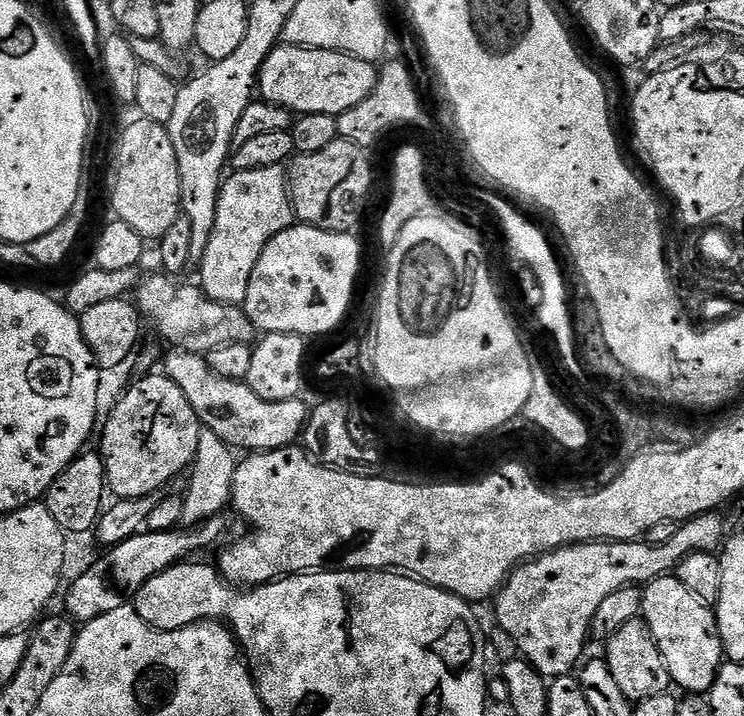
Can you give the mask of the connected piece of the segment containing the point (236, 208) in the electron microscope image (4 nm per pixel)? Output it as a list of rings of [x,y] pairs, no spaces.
[[[262,166],[260,170],[233,171],[220,185],[218,210],[214,214],[214,234],[210,234],[210,242],[206,242],[206,254],[198,261],[199,287],[204,289],[207,296],[214,298],[214,302],[243,305],[246,290],[250,290],[250,274],[254,266],[258,266],[262,250],[266,250],[266,246],[275,236],[293,227],[293,224],[294,213],[292,197],[288,194],[288,174],[283,167]]]

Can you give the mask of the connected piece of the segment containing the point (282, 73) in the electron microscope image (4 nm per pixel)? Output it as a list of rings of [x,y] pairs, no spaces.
[[[281,43],[262,62],[258,92],[267,104],[279,104],[293,114],[330,114],[337,117],[370,95],[377,75],[378,68],[373,61],[345,52]]]

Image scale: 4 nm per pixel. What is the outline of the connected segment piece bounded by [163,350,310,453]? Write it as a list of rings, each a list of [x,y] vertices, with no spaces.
[[[179,350],[169,353],[163,371],[176,383],[178,390],[186,394],[186,402],[194,406],[194,414],[201,425],[214,430],[231,449],[248,448],[244,450],[249,453],[269,452],[291,448],[303,437],[310,415],[309,405],[304,405],[303,399],[266,402],[266,398],[258,398],[245,381],[216,376],[203,355]]]

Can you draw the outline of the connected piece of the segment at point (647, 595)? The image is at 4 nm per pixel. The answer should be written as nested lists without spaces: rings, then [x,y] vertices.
[[[675,574],[659,576],[643,589],[642,619],[648,623],[650,634],[670,670],[675,687],[685,688],[688,694],[707,694],[718,678],[718,670],[726,662],[726,649],[709,601],[698,598]]]

